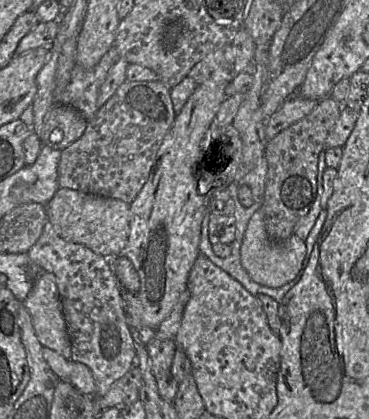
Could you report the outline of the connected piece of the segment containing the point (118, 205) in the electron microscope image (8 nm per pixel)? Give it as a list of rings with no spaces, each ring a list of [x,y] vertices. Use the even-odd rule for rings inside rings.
[[[59,188],[46,205],[48,221],[65,241],[80,244],[105,258],[121,255],[130,233],[130,204]]]

